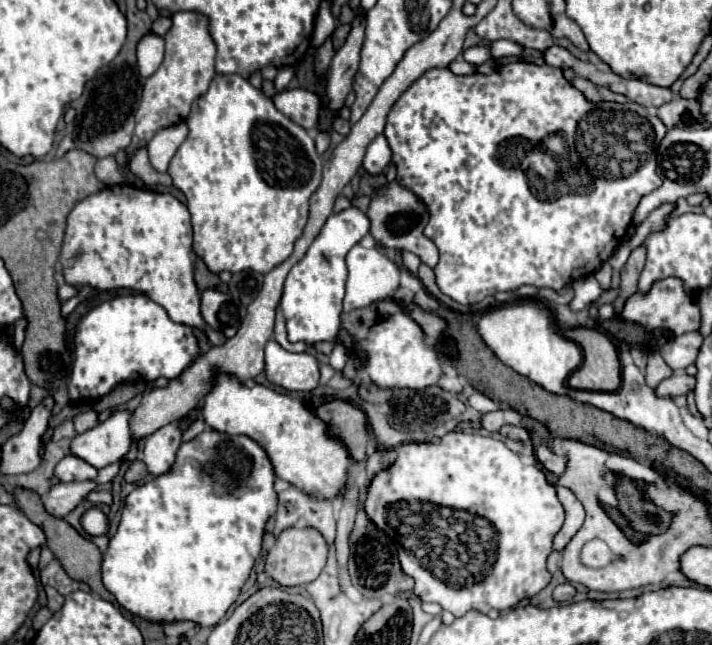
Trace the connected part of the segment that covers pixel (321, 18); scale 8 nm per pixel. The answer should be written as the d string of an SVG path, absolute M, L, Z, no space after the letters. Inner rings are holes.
M321 4L317 20L315 20L315 32L313 32L313 48L319 48L335 30L335 20L331 14L331 4Z

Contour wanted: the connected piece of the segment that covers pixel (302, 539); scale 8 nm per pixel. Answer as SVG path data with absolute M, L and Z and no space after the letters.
M287 528L277 536L275 546L267 552L265 572L281 586L301 586L313 582L321 574L325 558L327 558L327 542L319 532L315 532L315 528Z

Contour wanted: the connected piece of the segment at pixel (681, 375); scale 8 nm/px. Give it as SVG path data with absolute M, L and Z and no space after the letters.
M677 372L673 376L669 376L667 380L663 380L655 392L659 392L659 396L681 396L687 394L689 390L695 388L695 376L689 376L685 372Z

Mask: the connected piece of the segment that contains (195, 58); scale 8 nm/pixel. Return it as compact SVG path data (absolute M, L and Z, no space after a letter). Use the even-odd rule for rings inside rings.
M177 12L171 18L173 26L165 38L165 60L159 70L147 78L141 104L135 114L135 136L151 140L159 130L179 124L189 116L191 104L209 90L215 76L215 42L207 36L207 20L195 12Z

